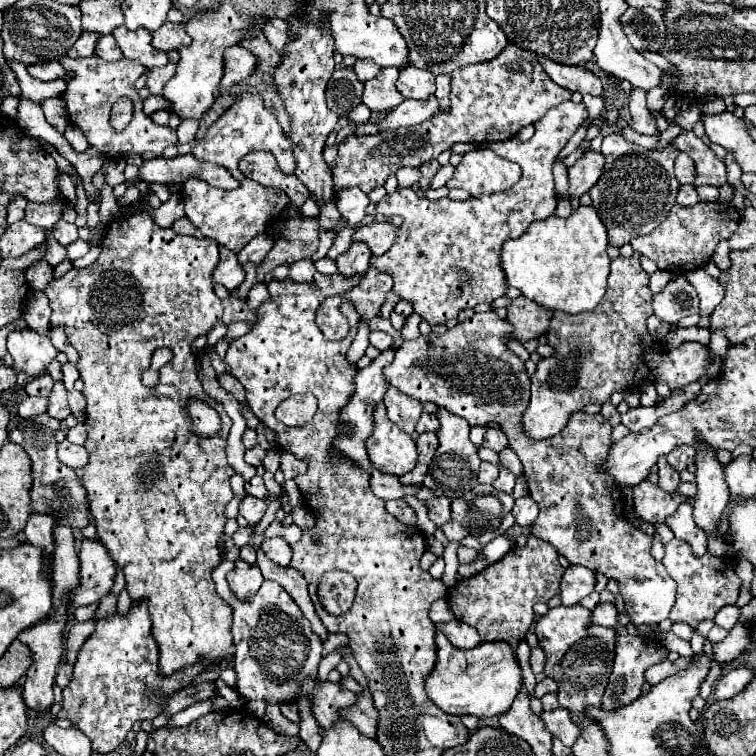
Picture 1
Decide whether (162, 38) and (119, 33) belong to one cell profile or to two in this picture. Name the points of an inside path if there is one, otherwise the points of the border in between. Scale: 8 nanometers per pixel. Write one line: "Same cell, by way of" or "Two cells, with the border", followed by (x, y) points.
Two cells, with the border (152, 32), (153, 47), (155, 47), (155, 49), (159, 49), (159, 51), (167, 52)

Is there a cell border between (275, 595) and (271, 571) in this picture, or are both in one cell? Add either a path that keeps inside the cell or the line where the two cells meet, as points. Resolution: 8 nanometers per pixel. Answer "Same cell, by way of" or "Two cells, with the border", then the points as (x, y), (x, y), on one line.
Two cells, with the border (264, 579), (277, 581), (277, 583), (280, 583), (285, 588), (285, 591), (291, 595), (292, 600), (297, 602), (303, 615), (309, 620), (315, 633)

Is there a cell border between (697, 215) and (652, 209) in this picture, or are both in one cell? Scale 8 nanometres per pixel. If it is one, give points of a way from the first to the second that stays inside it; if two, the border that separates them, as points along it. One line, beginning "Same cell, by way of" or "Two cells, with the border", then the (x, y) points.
Two cells, with the border (630, 243), (637, 237), (647, 235), (647, 233), (651, 233), (653, 229), (656, 229), (667, 218), (671, 207), (676, 204)

